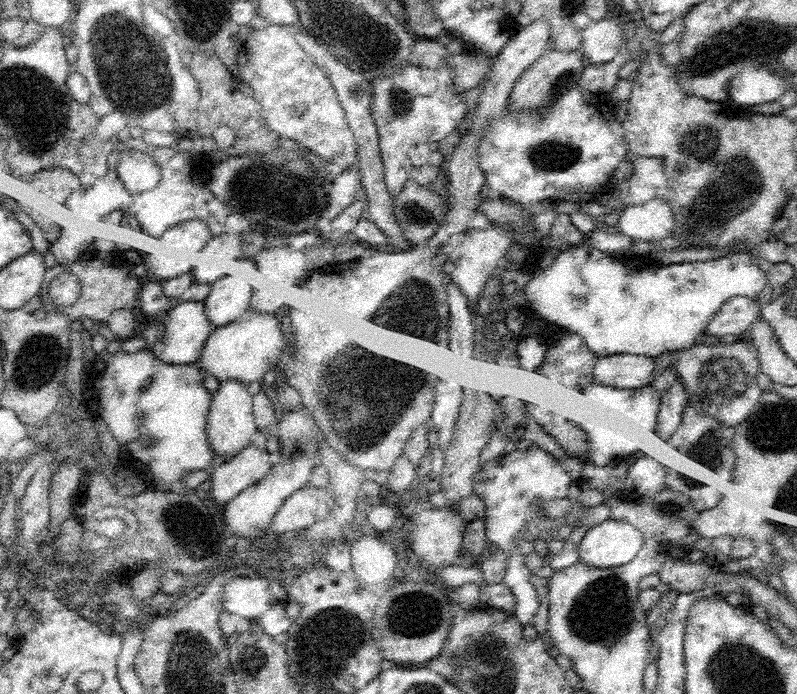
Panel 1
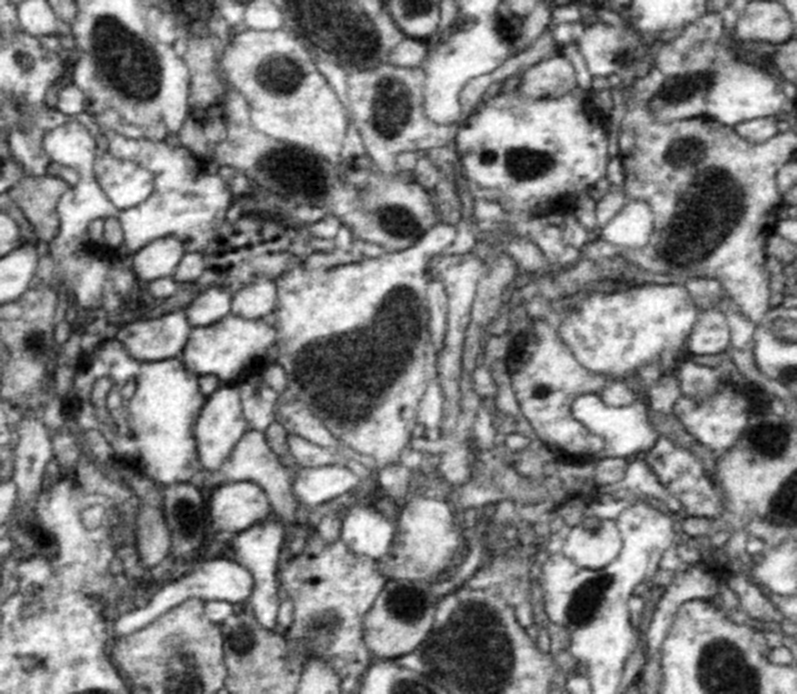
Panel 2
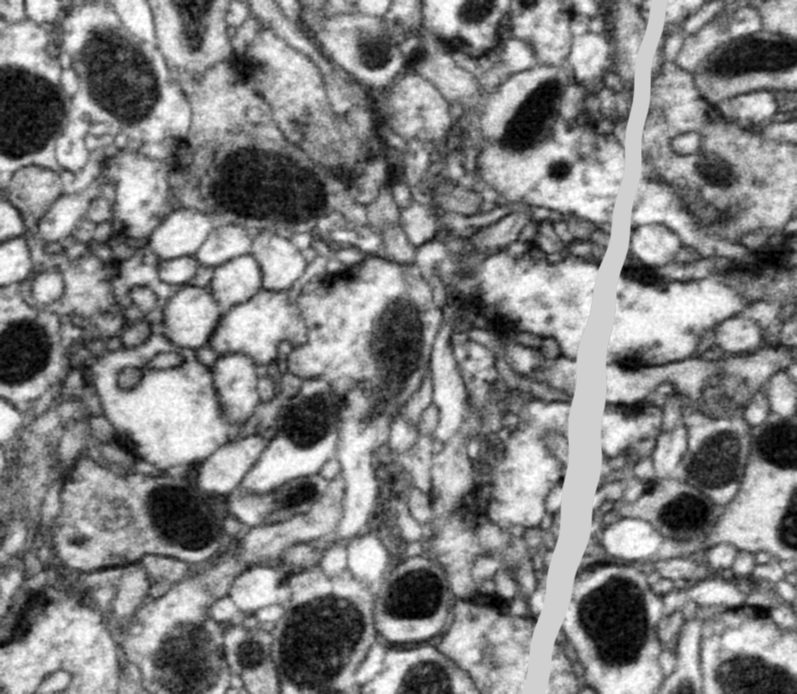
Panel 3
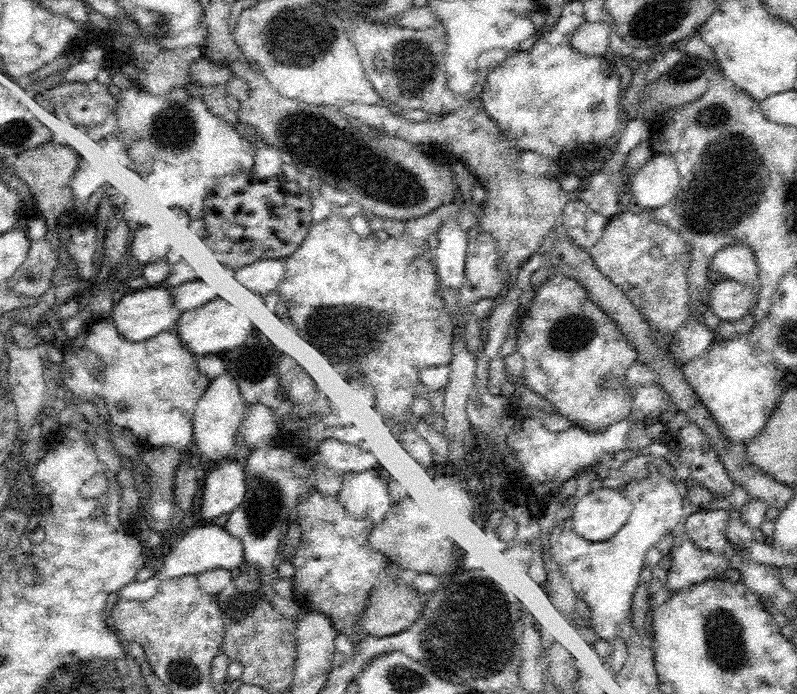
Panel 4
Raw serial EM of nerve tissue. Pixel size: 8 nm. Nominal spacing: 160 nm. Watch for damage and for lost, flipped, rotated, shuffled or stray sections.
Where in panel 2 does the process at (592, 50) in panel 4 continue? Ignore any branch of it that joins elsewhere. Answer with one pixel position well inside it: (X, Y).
(554, 78)

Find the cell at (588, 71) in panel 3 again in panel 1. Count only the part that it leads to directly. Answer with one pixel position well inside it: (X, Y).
(602, 41)

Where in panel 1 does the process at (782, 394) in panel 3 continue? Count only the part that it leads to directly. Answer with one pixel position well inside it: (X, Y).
(773, 362)

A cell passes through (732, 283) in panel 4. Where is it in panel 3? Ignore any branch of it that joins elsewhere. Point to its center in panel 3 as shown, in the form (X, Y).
(740, 335)

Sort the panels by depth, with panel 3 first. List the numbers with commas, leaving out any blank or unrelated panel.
3, 1, 2, 4

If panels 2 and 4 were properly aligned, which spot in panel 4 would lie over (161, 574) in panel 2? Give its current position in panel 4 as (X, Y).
(158, 548)

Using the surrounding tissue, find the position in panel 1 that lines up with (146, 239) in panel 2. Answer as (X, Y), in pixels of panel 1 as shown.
(160, 232)

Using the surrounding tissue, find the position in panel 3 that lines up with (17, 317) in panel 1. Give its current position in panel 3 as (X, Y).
(4, 300)

